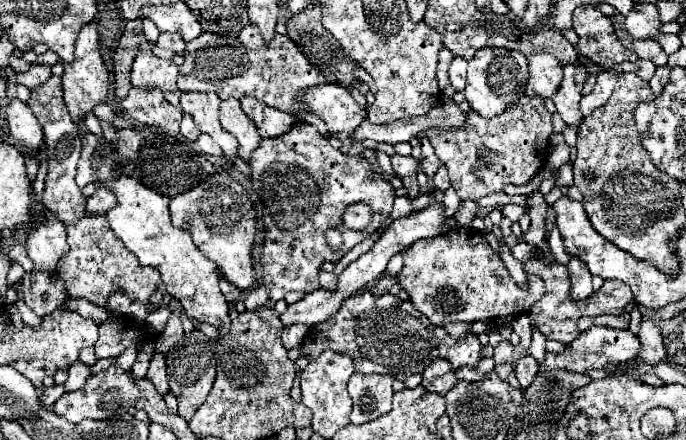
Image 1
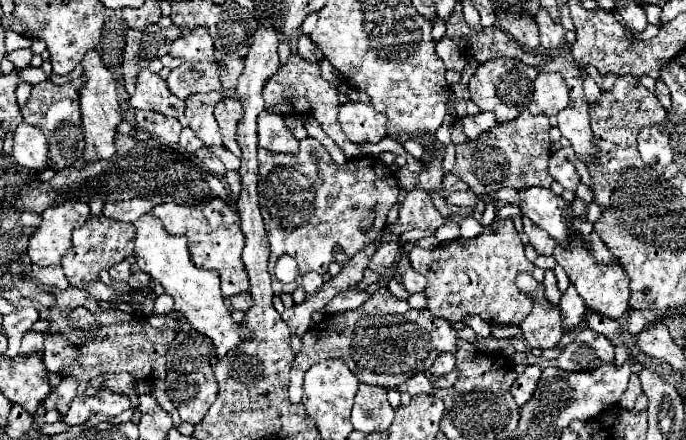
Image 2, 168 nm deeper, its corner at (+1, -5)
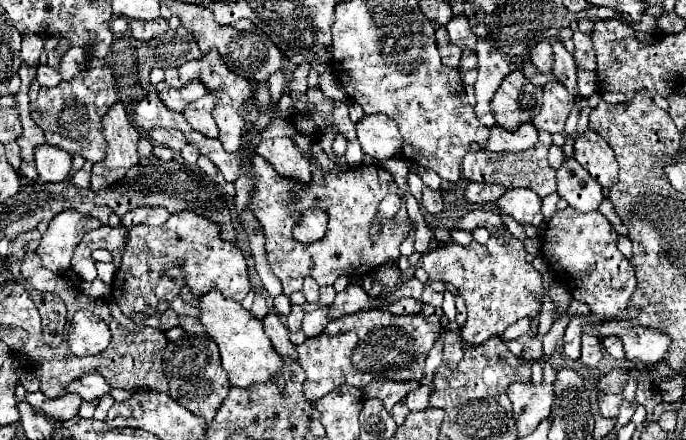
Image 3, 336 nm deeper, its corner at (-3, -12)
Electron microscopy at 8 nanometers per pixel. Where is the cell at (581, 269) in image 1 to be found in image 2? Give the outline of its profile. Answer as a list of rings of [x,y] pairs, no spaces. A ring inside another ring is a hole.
[[[569,285],[569,289],[561,297],[559,309],[561,309],[563,325],[567,325],[567,329],[575,329],[581,323],[581,317],[583,317],[587,307],[585,307],[583,297],[579,297],[579,293],[575,291],[575,287]]]

